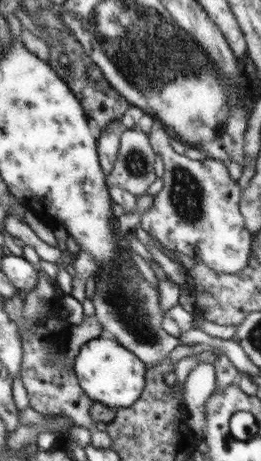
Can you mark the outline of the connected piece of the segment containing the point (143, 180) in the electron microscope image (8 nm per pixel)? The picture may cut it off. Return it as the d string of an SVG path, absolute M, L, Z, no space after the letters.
M140 129L124 131L113 171L105 177L108 187L118 186L135 196L148 193L157 179L155 157L148 134Z

